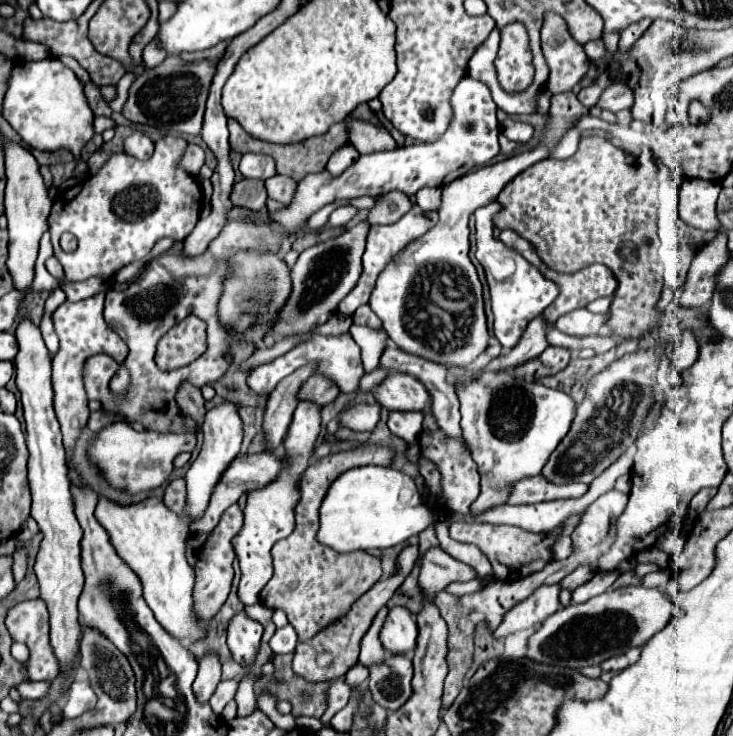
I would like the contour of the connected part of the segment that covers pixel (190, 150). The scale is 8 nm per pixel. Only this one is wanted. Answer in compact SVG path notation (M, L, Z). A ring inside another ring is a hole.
M188 144L182 158L180 158L180 162L178 162L178 166L184 168L188 174L198 176L202 164L204 164L204 150L196 144Z

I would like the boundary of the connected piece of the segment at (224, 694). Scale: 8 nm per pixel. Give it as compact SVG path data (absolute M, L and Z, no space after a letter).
M222 680L214 692L214 696L210 698L210 706L214 708L214 712L222 714L222 711L226 704L234 698L238 690L238 680Z

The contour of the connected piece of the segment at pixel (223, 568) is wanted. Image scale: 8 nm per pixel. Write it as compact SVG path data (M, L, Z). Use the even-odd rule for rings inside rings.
M232 504L220 518L218 526L208 532L208 534L200 534L200 546L196 550L192 568L196 572L196 584L194 584L194 614L202 620L208 620L210 616L214 616L220 606L226 602L228 592L230 592L230 584L234 578L234 570L232 570L232 562L234 562L234 552L232 552L232 536L234 532L238 532L242 528L242 510L238 504Z

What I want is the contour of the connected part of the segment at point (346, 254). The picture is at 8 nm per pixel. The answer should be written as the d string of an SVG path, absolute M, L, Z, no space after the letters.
M360 222L348 232L330 238L326 242L320 242L300 254L298 262L292 268L292 294L288 304L278 314L278 322L274 328L276 332L284 336L306 334L312 328L324 324L336 312L338 302L354 288L362 272L362 254L364 254L368 230L370 224Z

